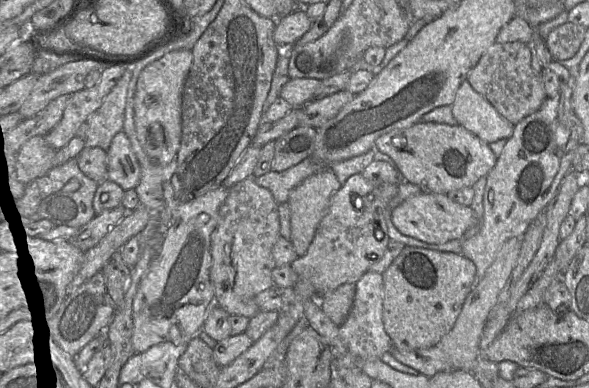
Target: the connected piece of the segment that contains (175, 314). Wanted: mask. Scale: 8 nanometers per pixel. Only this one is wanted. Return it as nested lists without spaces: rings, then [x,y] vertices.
[[[220,186],[204,195],[184,203],[176,209],[176,220],[168,229],[160,254],[151,264],[148,274],[143,278],[133,301],[134,337],[133,348],[144,352],[164,341],[182,343],[203,330],[211,310],[217,305],[215,285],[211,281],[212,233],[218,223],[219,209],[228,197],[229,188]]]

